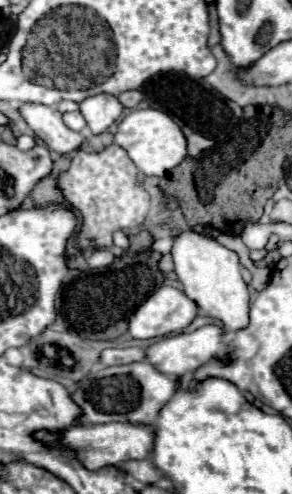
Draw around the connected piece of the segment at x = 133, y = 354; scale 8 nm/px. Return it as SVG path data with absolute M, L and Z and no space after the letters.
M132 346L132 348L108 348L108 350L102 352L102 364L106 364L106 366L130 364L130 362L138 362L138 360L146 360L144 348L138 348L138 346Z

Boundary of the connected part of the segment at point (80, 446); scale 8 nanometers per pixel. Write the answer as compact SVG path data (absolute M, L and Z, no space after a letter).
M110 422L110 424L90 424L90 426L72 426L64 430L60 436L52 436L50 432L38 432L36 438L44 444L54 444L62 440L68 448L76 450L80 462L88 470L100 470L102 466L116 466L124 460L148 458L154 450L154 426L148 424L126 424L126 422Z

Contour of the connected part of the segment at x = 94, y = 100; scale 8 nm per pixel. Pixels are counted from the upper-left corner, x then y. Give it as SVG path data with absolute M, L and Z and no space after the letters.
M106 94L90 96L80 104L80 112L84 114L92 134L106 132L108 126L120 118L122 110L124 106L120 104L120 100L116 96L106 96Z

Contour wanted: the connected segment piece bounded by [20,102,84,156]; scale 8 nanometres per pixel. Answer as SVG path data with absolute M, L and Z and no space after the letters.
M26 102L22 104L20 114L34 130L34 134L42 138L44 144L60 156L78 150L84 142L84 136L80 132L66 128L66 124L62 122L62 114L54 106Z

